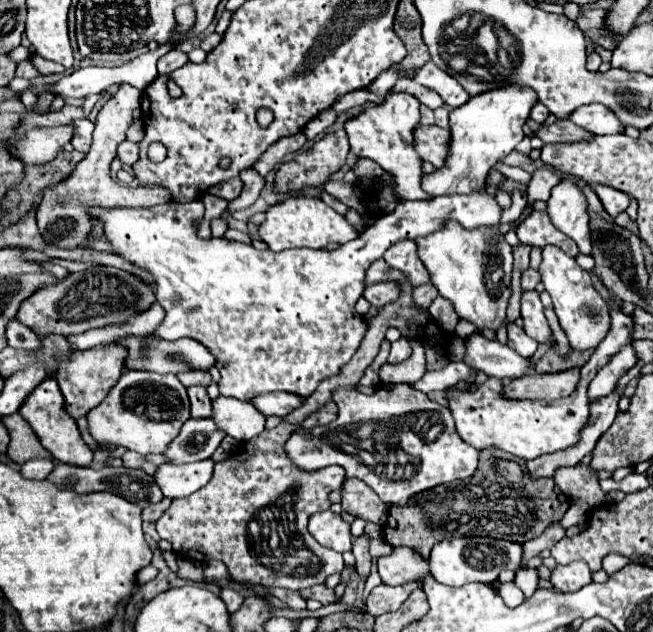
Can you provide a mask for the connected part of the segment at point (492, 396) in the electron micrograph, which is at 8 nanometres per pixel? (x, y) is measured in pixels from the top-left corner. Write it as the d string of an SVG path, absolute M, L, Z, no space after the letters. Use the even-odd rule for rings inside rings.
M621 310L611 312L611 330L609 336L597 346L589 362L581 368L581 380L577 390L561 400L543 402L543 400L514 400L501 396L501 384L495 384L495 378L489 378L485 384L477 386L475 392L447 388L447 406L455 418L457 432L461 438L473 448L501 448L503 452L513 454L515 458L533 460L541 454L555 452L567 446L573 446L579 440L579 430L589 418L587 404L587 384L593 380L599 368L609 362L609 356L621 348L621 344L629 344L633 338L633 318L623 314Z

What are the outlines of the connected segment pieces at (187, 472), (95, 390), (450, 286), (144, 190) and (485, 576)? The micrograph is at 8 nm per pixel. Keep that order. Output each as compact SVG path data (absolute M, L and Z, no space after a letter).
M199 460L193 464L181 464L181 466L171 466L163 464L155 472L155 482L161 486L161 492L175 500L175 498L185 498L199 488L203 488L211 476L213 476L213 466L215 462L209 460Z
M109 344L109 346L93 346L85 352L77 352L71 356L69 362L59 366L59 372L55 380L59 382L59 388L65 396L65 408L73 420L79 420L87 416L91 408L101 404L101 400L107 396L107 392L117 384L117 378L123 370L123 360L127 356L127 350L121 348L119 344Z
M447 222L445 228L433 232L433 236L417 238L417 246L419 246L419 256L431 274L431 282L435 284L439 294L453 304L459 318L469 320L477 330L485 330L485 328L499 330L499 326L505 322L505 310L511 298L511 266L513 266L511 246L503 240L503 236L497 234L495 228L465 230L457 222Z
M121 84L119 90L101 106L97 114L93 144L87 156L71 170L67 178L47 186L41 208L37 210L37 226L45 244L65 250L83 246L91 228L87 206L155 206L169 202L169 192L161 186L117 186L117 182L109 174L109 164L117 154L117 146L125 140L125 132L131 126L133 112L139 108L139 104L141 90L133 88L131 84Z
M463 536L455 540L445 540L433 546L429 556L429 564L433 570L433 578L447 586L461 586L469 582L491 584L497 580L501 570L519 570L523 564L523 544L511 540L495 540L495 538L477 538Z

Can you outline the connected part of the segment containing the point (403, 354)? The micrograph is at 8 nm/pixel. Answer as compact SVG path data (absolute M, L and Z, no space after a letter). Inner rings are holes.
M401 336L397 342L391 344L391 354L389 354L389 364L399 364L403 360L407 360L411 356L411 344L409 340L405 340L405 336Z

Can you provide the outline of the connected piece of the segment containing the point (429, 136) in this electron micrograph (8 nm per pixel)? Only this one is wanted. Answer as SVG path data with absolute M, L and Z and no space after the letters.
M417 124L413 128L413 148L417 148L417 154L421 154L421 160L431 162L435 168L441 168L447 156L447 142L449 142L449 130L439 126L425 126Z

